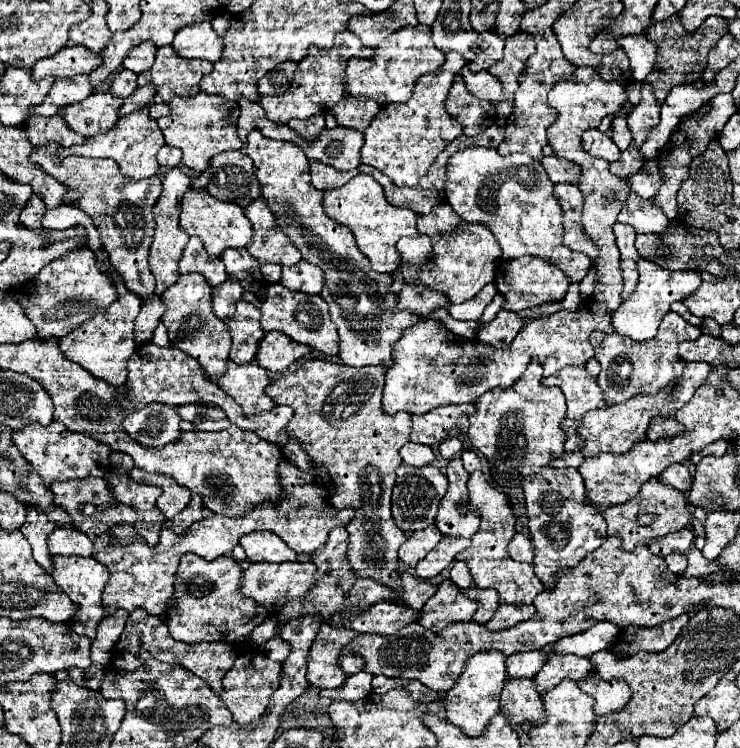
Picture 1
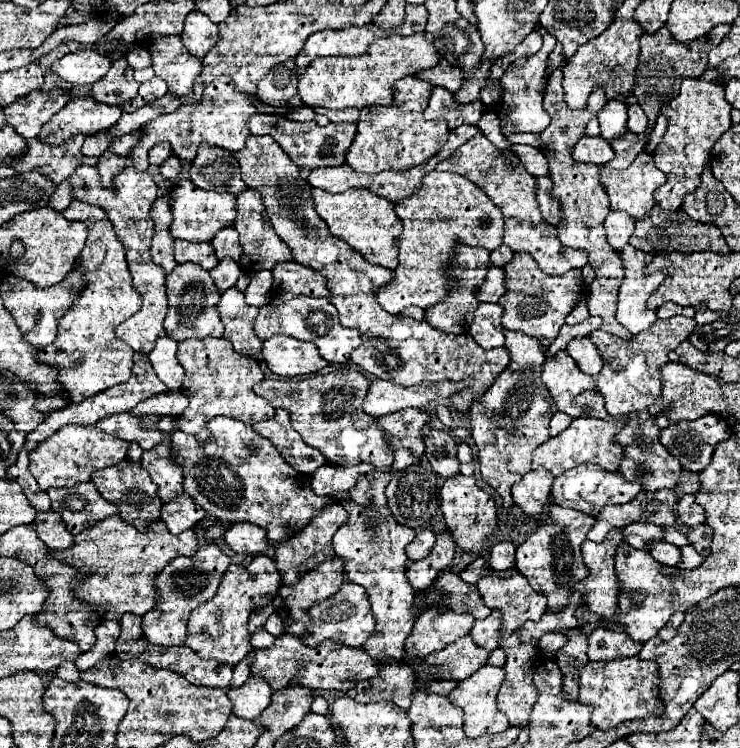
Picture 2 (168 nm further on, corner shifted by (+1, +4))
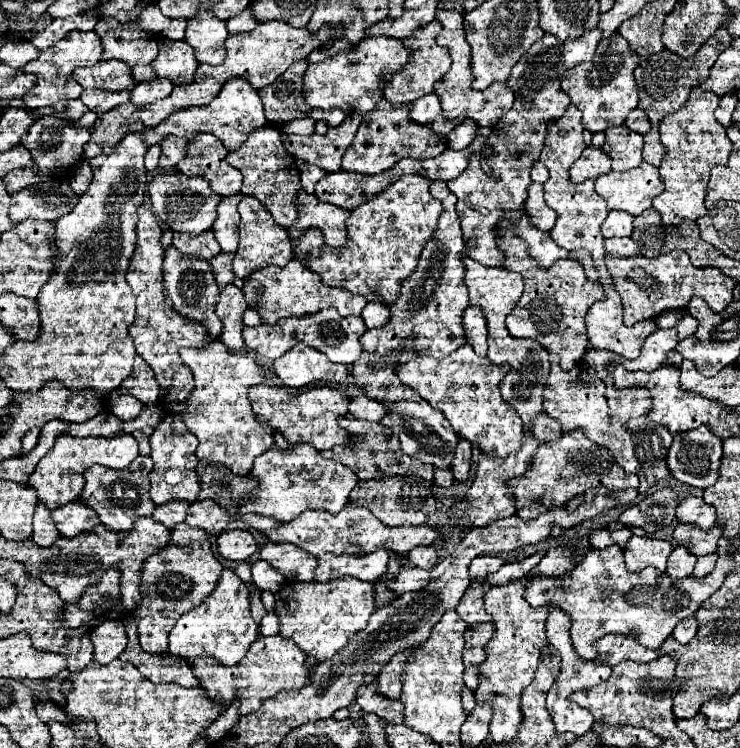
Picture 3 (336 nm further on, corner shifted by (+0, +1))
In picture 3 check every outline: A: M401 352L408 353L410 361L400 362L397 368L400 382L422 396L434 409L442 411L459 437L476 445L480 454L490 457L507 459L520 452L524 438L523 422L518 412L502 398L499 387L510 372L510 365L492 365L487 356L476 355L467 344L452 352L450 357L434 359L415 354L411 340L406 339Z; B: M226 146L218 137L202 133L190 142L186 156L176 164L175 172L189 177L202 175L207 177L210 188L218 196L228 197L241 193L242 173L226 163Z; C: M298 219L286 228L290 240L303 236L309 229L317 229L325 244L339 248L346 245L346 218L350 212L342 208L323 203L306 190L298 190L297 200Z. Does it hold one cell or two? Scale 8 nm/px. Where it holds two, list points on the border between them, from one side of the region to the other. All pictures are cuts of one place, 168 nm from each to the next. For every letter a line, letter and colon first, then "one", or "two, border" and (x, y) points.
A: one
B: one
C: one

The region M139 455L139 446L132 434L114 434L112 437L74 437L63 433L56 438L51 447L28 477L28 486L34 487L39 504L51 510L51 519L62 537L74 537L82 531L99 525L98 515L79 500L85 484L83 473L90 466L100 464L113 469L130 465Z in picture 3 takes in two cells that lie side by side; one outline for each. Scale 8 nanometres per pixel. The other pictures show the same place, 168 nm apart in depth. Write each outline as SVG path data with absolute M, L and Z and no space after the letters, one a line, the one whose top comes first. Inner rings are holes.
M63 433L56 438L51 447L28 477L28 486L34 487L39 504L50 510L63 507L75 501L82 494L85 484L83 473L90 466L100 464L113 469L130 465L139 455L139 446L132 434L114 434L112 437L74 437Z
M79 498L70 501L70 504L51 510L51 519L60 538L74 537L82 531L99 525L98 515L95 515L92 509L87 508Z

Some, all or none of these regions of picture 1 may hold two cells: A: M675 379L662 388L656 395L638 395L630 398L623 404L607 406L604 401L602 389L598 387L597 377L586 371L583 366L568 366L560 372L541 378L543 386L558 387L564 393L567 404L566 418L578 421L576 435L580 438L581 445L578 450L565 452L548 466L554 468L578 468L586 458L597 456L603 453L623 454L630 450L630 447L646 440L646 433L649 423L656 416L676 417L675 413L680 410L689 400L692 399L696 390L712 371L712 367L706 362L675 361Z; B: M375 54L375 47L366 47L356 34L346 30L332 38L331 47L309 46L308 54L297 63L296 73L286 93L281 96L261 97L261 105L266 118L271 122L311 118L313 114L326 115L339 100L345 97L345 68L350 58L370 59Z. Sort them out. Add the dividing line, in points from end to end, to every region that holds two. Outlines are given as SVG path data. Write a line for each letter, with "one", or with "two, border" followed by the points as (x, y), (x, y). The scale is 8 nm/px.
A: two, border (607, 406), (590, 409), (578, 421)
B: one

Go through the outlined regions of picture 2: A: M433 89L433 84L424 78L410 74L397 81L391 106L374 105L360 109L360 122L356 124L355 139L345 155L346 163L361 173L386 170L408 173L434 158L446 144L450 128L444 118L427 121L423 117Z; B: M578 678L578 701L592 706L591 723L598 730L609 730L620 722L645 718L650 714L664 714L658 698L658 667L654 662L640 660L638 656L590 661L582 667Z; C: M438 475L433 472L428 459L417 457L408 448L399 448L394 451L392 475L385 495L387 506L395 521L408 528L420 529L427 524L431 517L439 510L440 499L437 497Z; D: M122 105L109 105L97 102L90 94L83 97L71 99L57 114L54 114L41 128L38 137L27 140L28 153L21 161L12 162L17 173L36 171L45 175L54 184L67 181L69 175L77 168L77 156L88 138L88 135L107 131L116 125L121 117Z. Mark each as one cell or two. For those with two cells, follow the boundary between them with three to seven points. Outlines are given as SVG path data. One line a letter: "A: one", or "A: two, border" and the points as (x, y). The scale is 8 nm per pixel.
A: one
B: one
C: two, border (420, 460), (402, 469), (392, 471)
D: two, border (87, 135), (76, 133), (56, 144), (42, 141), (37, 137)

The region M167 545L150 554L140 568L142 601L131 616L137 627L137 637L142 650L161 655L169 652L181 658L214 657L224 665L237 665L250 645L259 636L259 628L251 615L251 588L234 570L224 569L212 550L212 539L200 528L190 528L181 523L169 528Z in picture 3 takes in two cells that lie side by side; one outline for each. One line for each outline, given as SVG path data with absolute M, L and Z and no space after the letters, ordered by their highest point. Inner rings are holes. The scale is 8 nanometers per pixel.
M181 523L169 528L167 545L150 554L140 568L142 601L131 616L137 627L137 637L142 650L151 654L167 653L168 635L176 620L200 605L210 595L222 573L212 550L212 539L200 528L190 528Z
M224 569L214 591L197 607L176 620L168 635L167 652L181 658L214 657L224 665L237 665L259 636L259 628L251 615L251 588L234 570Z

